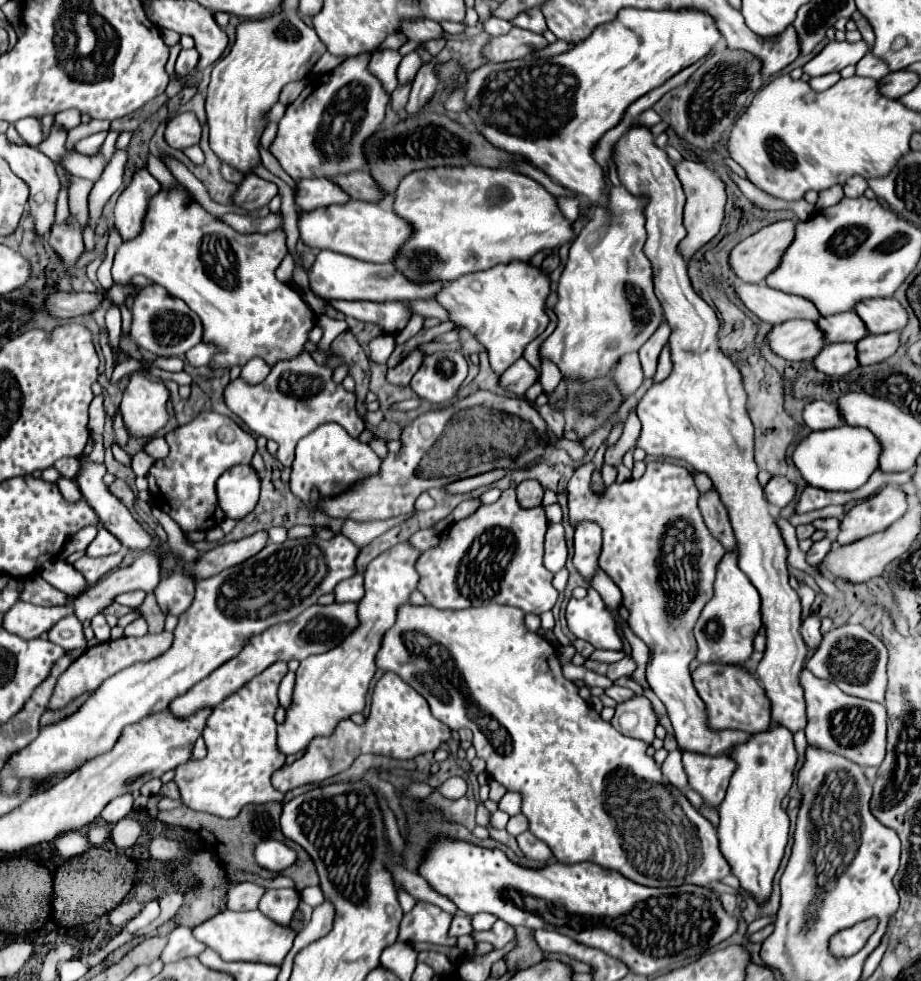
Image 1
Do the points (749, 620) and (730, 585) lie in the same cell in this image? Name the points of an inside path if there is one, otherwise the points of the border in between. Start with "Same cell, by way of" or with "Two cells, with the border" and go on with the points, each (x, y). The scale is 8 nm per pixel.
Same cell, by way of (745, 601)

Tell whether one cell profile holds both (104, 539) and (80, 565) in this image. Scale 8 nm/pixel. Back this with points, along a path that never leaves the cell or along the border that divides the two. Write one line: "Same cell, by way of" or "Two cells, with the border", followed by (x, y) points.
Two cells, with the border (84, 554), (87, 554), (89, 557), (94, 558), (104, 557), (107, 555), (118, 553), (122, 548)

